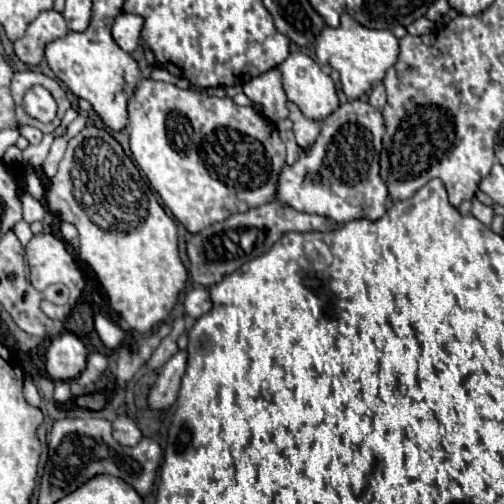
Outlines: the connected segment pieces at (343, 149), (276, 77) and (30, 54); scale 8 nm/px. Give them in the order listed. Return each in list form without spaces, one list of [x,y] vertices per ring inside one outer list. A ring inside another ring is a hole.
[[[348,101],[346,105],[338,107],[324,123],[318,141],[312,145],[310,151],[300,151],[300,159],[290,167],[286,165],[280,173],[276,201],[292,205],[304,213],[318,213],[330,217],[336,223],[350,223],[354,219],[380,219],[388,209],[388,191],[378,175],[378,157],[382,149],[382,135],[384,135],[384,121],[380,109],[374,109],[366,101]]]
[[[270,69],[248,83],[244,83],[244,93],[252,103],[260,103],[264,107],[264,115],[272,121],[288,117],[288,99],[282,87],[282,75],[278,69]]]
[[[54,9],[42,11],[30,23],[26,35],[14,43],[14,53],[22,63],[36,67],[44,59],[44,47],[50,41],[66,37],[68,33],[70,33],[70,29],[68,29],[62,13],[58,13]]]

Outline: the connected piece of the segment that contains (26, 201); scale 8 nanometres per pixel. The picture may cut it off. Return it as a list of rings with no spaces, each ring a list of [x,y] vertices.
[[[24,191],[21,196],[22,205],[24,205],[24,221],[34,223],[34,221],[42,221],[46,215],[46,207],[42,205],[42,201],[34,199],[28,191]]]

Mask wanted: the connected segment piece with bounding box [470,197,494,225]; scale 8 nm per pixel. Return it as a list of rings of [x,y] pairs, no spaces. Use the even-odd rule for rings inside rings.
[[[476,197],[472,199],[472,209],[470,209],[470,215],[476,217],[478,221],[482,221],[484,225],[490,225],[490,217],[494,217],[494,209],[492,207],[486,207],[482,205]]]

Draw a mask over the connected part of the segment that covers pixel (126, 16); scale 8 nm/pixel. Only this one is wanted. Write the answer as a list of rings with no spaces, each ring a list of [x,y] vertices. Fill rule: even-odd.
[[[122,13],[116,17],[114,25],[112,25],[112,37],[114,41],[128,53],[132,53],[138,43],[140,43],[140,31],[142,31],[142,17],[138,15],[130,15],[130,13]]]

